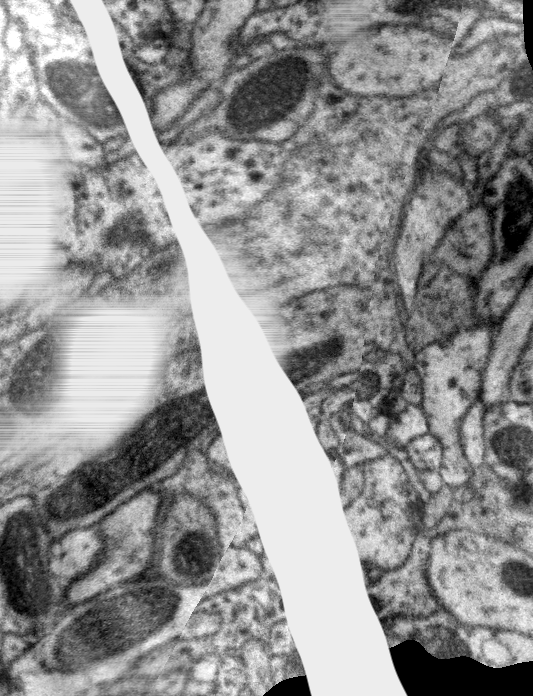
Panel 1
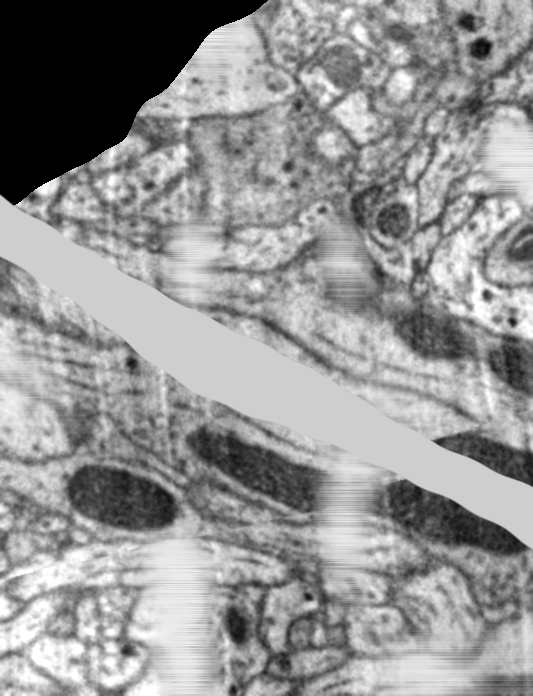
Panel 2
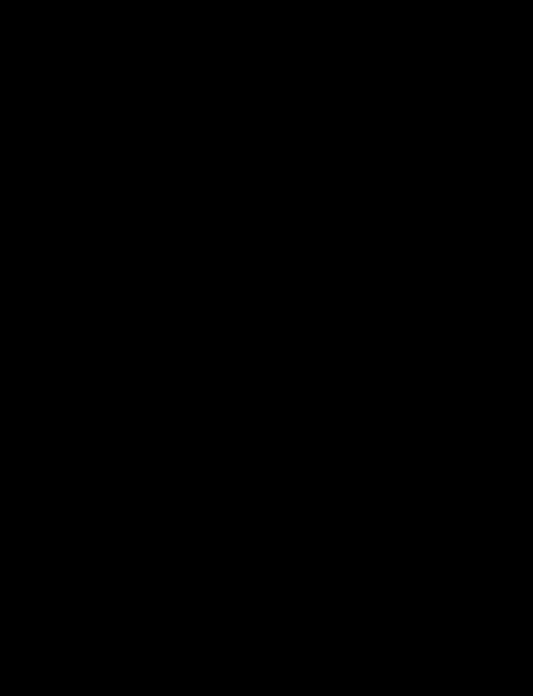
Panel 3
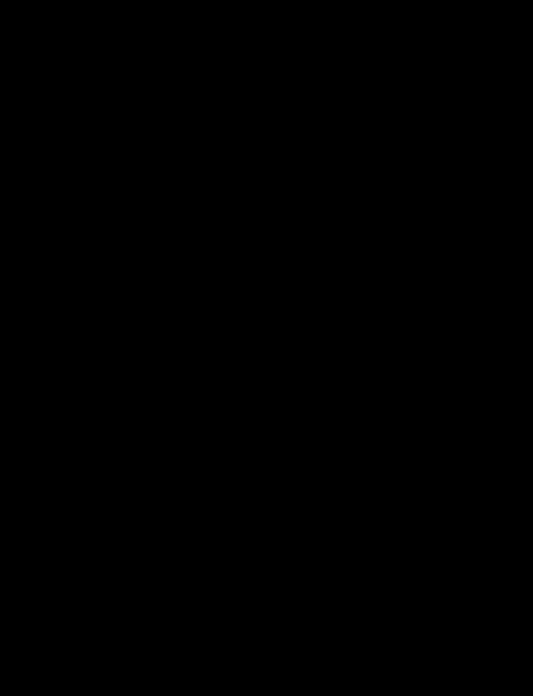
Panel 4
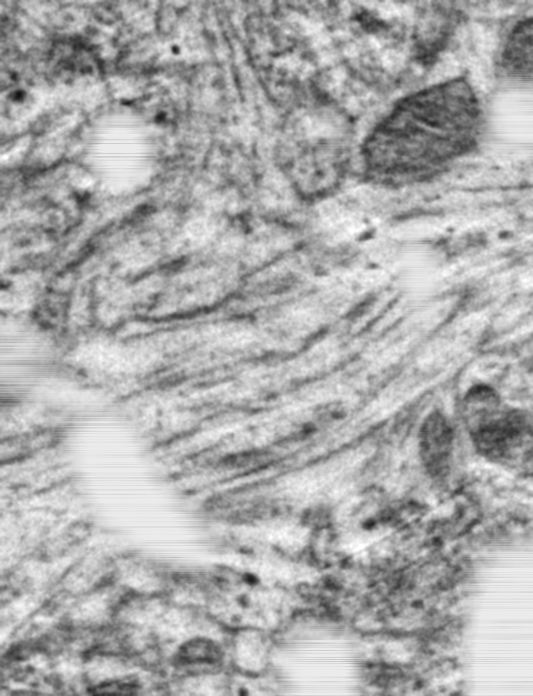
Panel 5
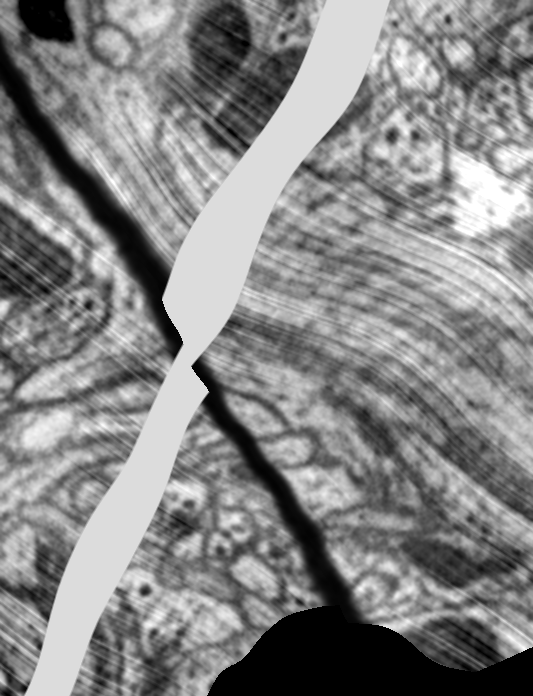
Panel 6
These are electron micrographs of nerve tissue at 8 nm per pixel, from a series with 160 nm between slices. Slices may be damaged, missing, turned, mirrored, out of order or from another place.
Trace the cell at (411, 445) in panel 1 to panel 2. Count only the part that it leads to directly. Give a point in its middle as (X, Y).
(354, 112)

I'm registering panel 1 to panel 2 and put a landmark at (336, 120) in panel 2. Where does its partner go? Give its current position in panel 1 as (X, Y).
(462, 408)

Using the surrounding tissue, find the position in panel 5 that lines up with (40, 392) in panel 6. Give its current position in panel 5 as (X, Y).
(246, 118)

